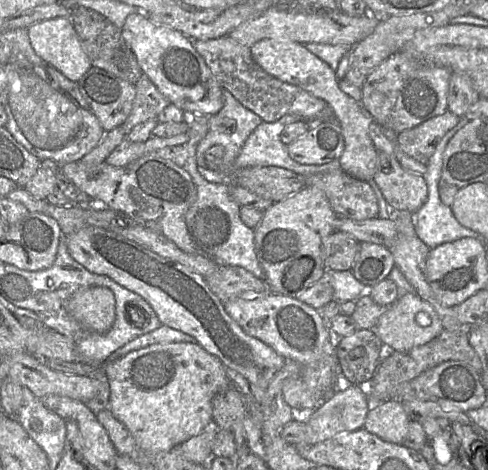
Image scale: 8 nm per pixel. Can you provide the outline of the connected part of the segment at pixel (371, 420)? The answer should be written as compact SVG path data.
M390 400L372 406L364 428L384 441L402 445L408 433L410 417L400 400Z

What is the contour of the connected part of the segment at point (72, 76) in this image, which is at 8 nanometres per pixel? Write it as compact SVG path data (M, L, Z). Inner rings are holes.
M69 16L36 22L27 31L36 54L68 79L77 82L92 67Z

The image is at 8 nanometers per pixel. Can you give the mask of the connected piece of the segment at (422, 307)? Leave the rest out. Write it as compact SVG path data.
M413 291L400 295L393 304L389 305L387 310L379 317L373 330L386 352L406 352L430 342L442 333L444 327L431 304Z

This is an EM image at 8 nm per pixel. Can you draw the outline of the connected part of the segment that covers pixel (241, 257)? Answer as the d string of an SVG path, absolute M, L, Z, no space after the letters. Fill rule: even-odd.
M187 116L189 118L189 141L186 143L188 158L182 167L191 176L197 190L197 199L188 209L185 220L188 232L201 255L213 258L219 264L242 267L264 280L264 272L258 261L254 229L247 227L240 218L240 208L230 196L230 183L212 183L198 172L196 150L200 140L208 132L209 116Z

